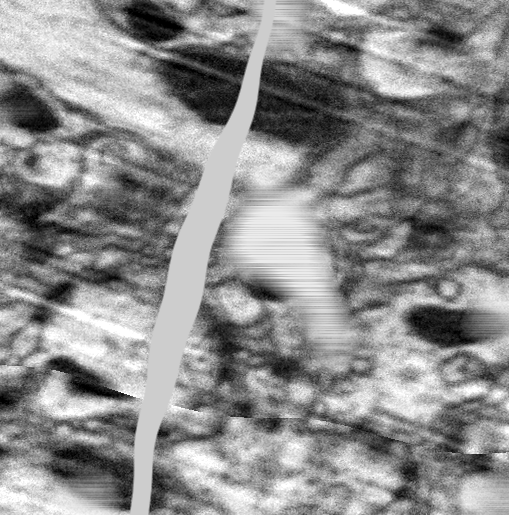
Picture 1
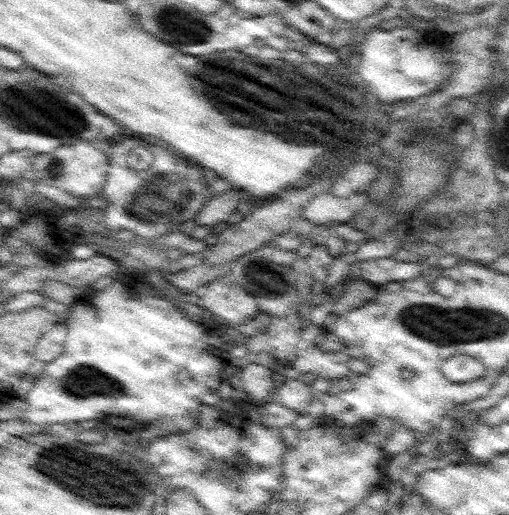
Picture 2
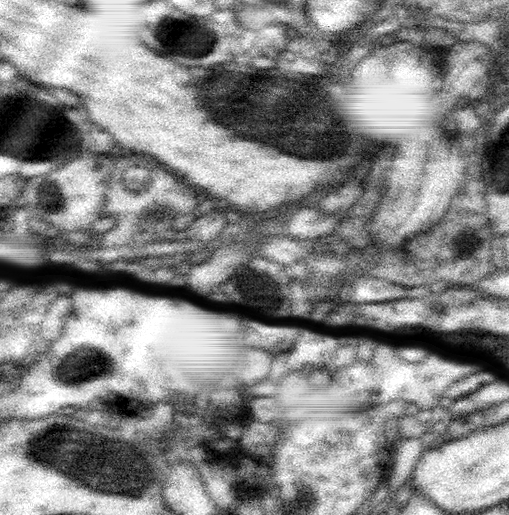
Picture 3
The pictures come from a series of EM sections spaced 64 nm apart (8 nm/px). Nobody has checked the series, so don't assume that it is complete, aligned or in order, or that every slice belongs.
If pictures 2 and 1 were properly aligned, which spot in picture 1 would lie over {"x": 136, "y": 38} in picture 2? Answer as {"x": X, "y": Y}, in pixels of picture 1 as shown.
{"x": 106, "y": 33}

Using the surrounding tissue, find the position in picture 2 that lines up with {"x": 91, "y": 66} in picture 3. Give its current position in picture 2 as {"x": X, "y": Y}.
{"x": 94, "y": 53}

